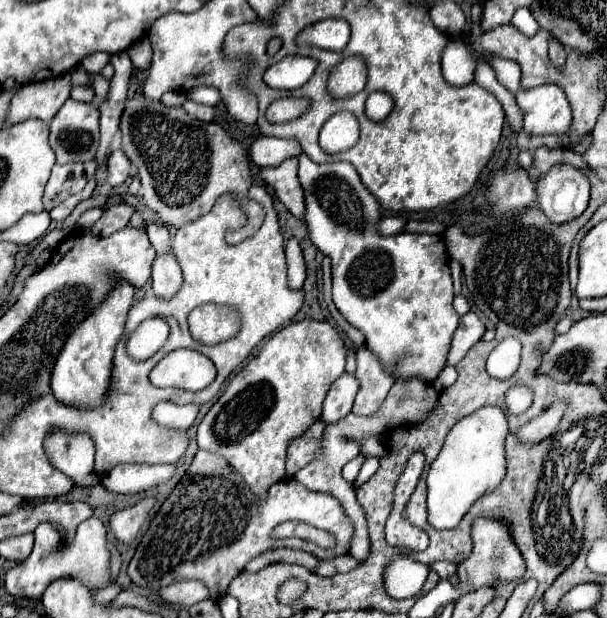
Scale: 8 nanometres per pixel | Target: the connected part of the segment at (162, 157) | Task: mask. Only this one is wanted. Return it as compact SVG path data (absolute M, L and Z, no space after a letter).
M131 78L125 112L121 116L123 152L131 164L137 166L141 180L143 202L159 214L165 224L181 228L183 224L197 220L211 212L213 204L223 194L235 194L243 214L245 226L231 230L225 240L237 244L253 234L255 224L263 220L263 208L257 202L247 200L247 188L251 186L251 168L245 148L231 140L231 136L213 122L199 122L181 108L167 108L161 102L147 102L139 90L139 82Z

